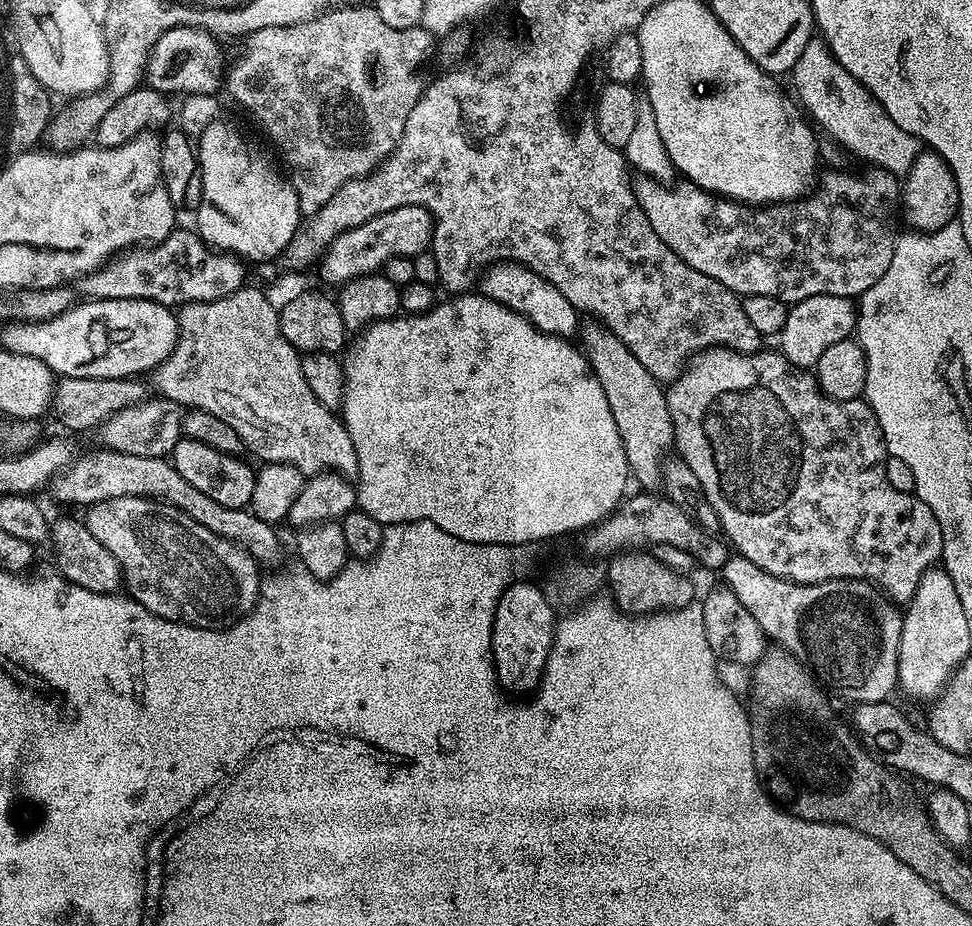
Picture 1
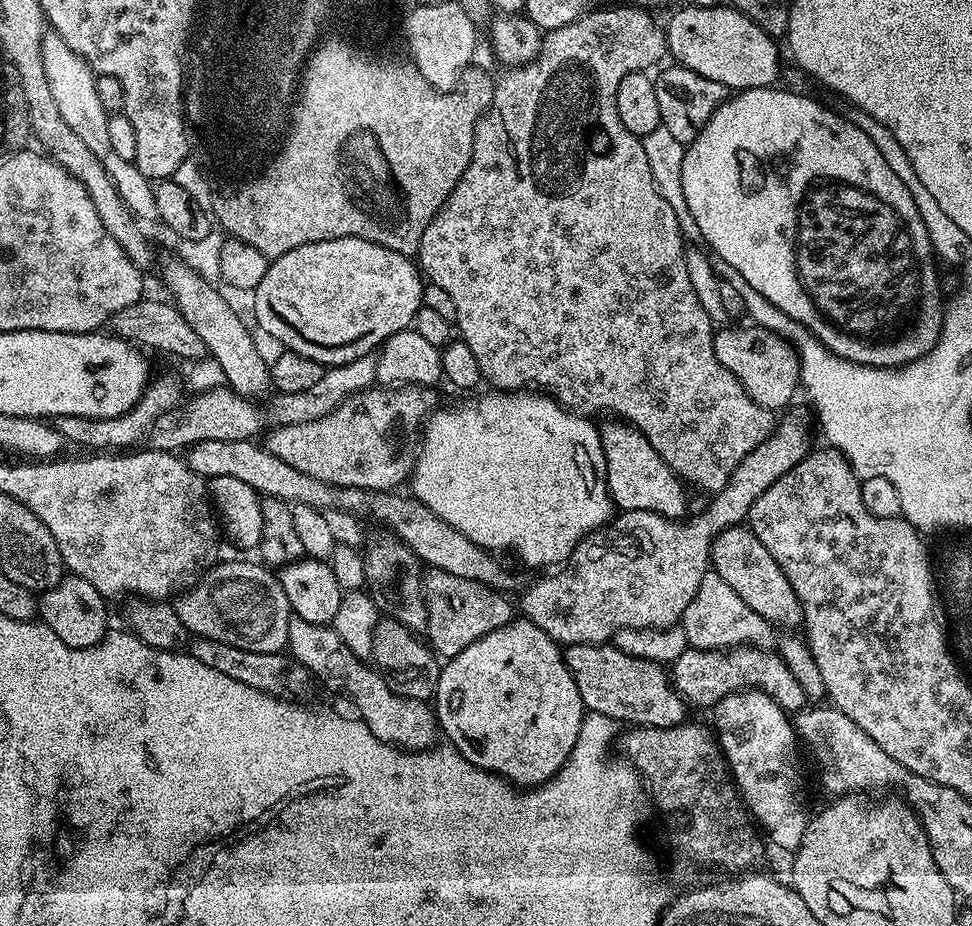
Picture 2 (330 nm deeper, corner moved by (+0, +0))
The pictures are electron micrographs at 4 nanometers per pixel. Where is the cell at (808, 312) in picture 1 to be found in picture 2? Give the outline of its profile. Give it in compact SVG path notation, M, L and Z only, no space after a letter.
M724 326L713 335L714 354L738 382L750 394L758 406L769 410L784 408L792 400L796 388L801 387L800 382L800 357L792 344L788 345L780 336L767 332L764 328L732 328Z

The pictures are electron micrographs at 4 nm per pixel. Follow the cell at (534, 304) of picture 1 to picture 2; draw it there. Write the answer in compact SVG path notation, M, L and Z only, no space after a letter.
M627 422L599 425L600 441L606 458L606 482L613 505L620 512L630 510L650 510L659 516L671 520L680 520L688 508L688 500L684 497L685 485L679 476L650 446L650 442L641 432Z

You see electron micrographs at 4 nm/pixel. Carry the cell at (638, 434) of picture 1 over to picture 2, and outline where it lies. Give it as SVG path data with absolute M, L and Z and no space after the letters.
M733 526L717 532L712 542L710 568L720 575L730 590L734 590L734 594L738 594L738 598L742 598L742 602L746 602L746 606L750 606L750 610L754 610L754 614L762 614L768 624L780 630L796 630L803 625L798 594L794 594L786 574L782 574L778 562L770 558L770 550L758 542L751 528Z

